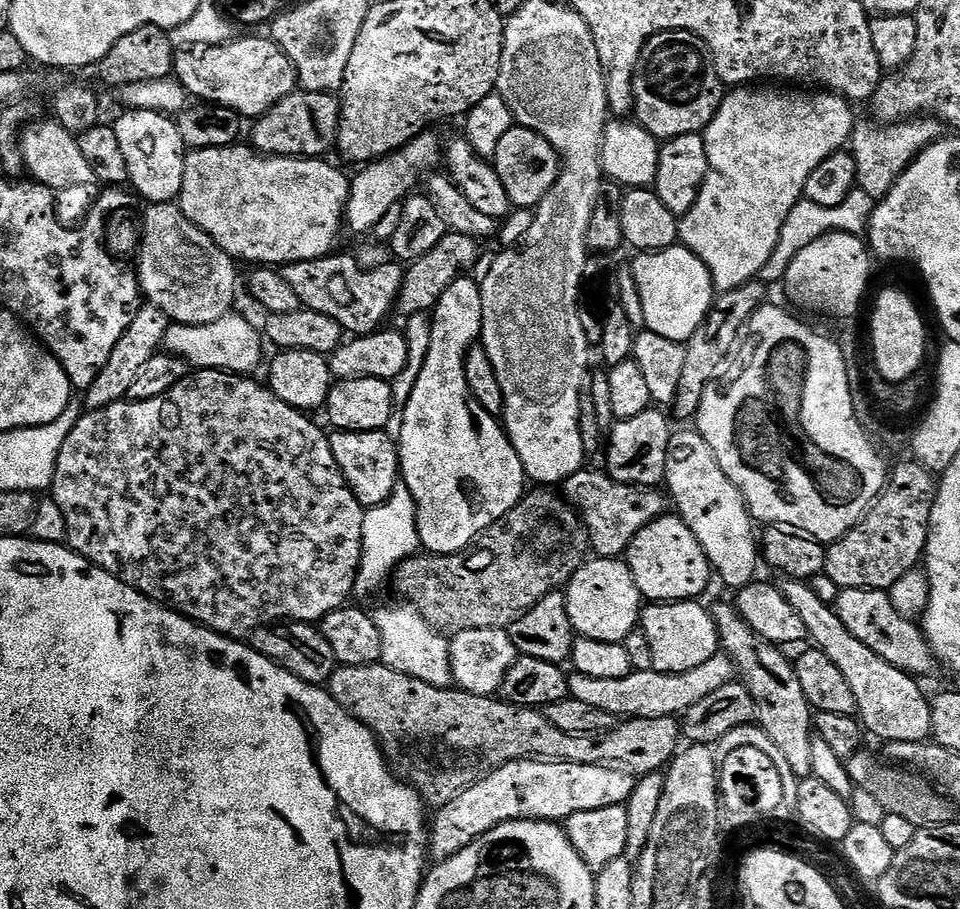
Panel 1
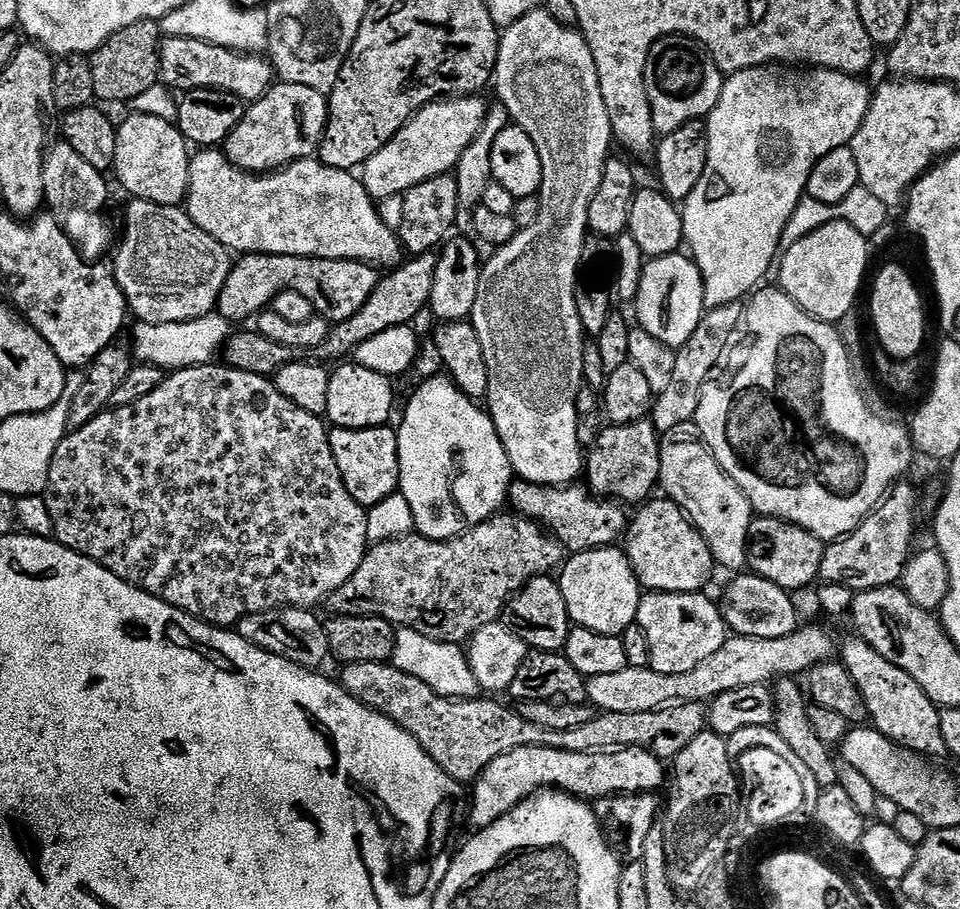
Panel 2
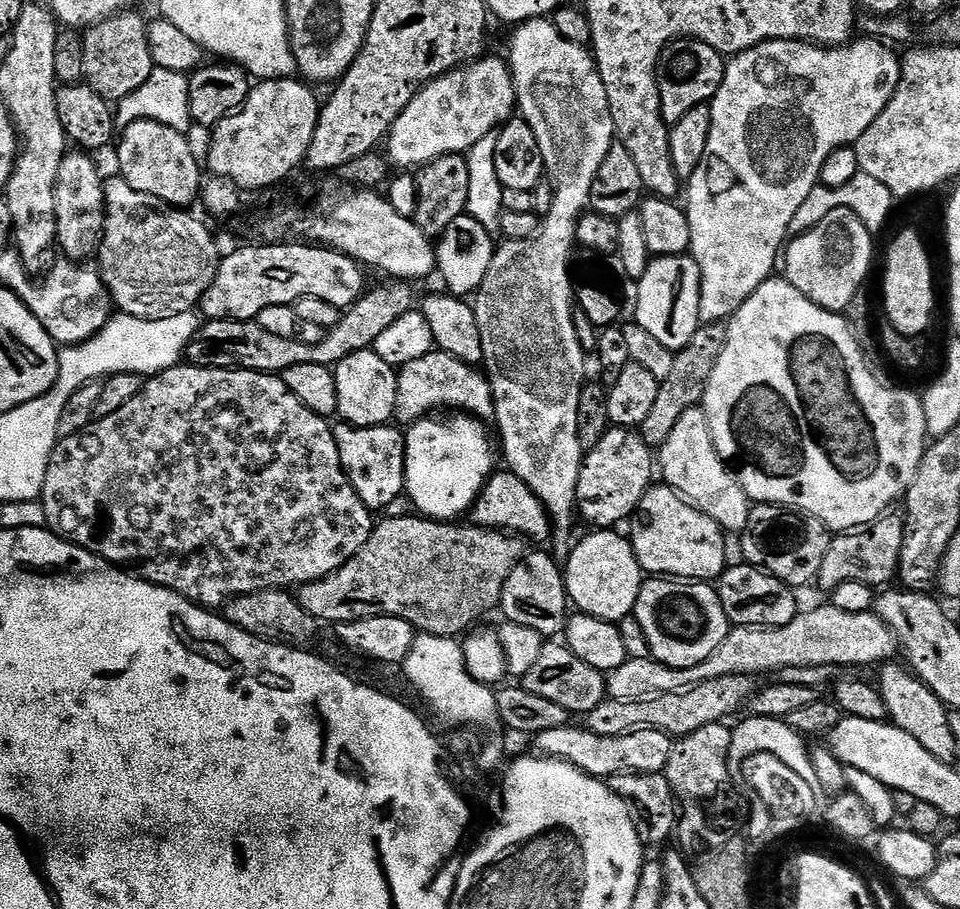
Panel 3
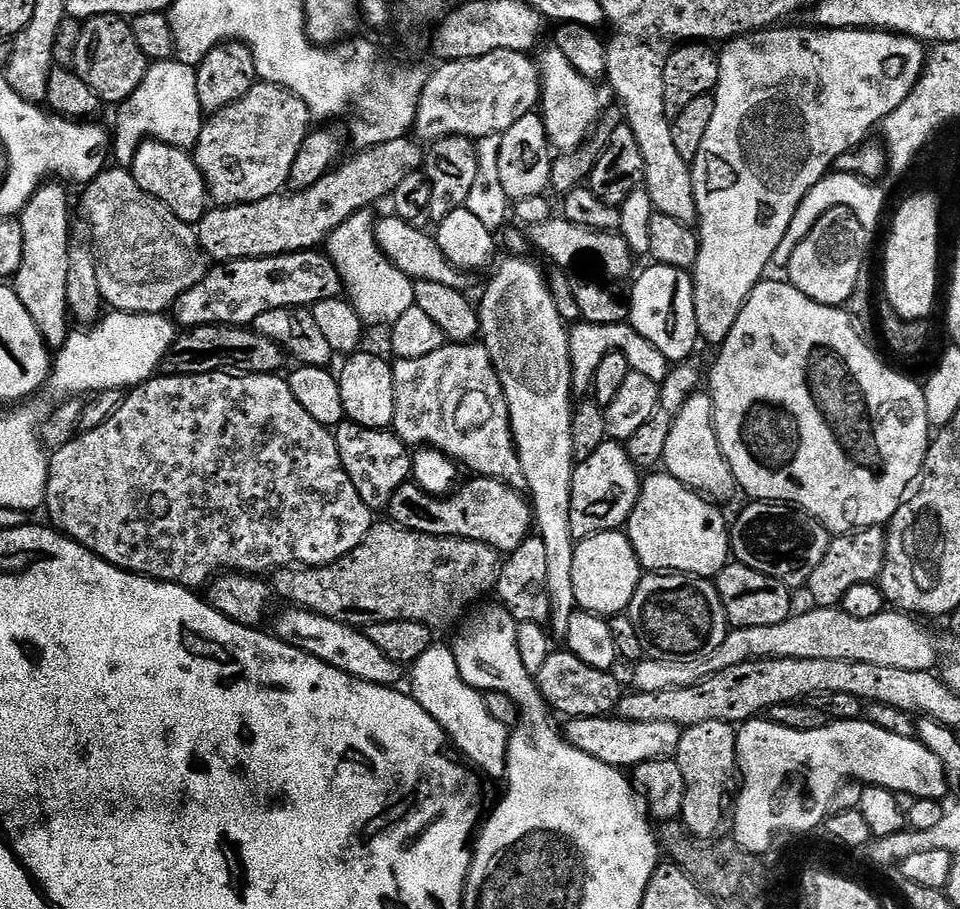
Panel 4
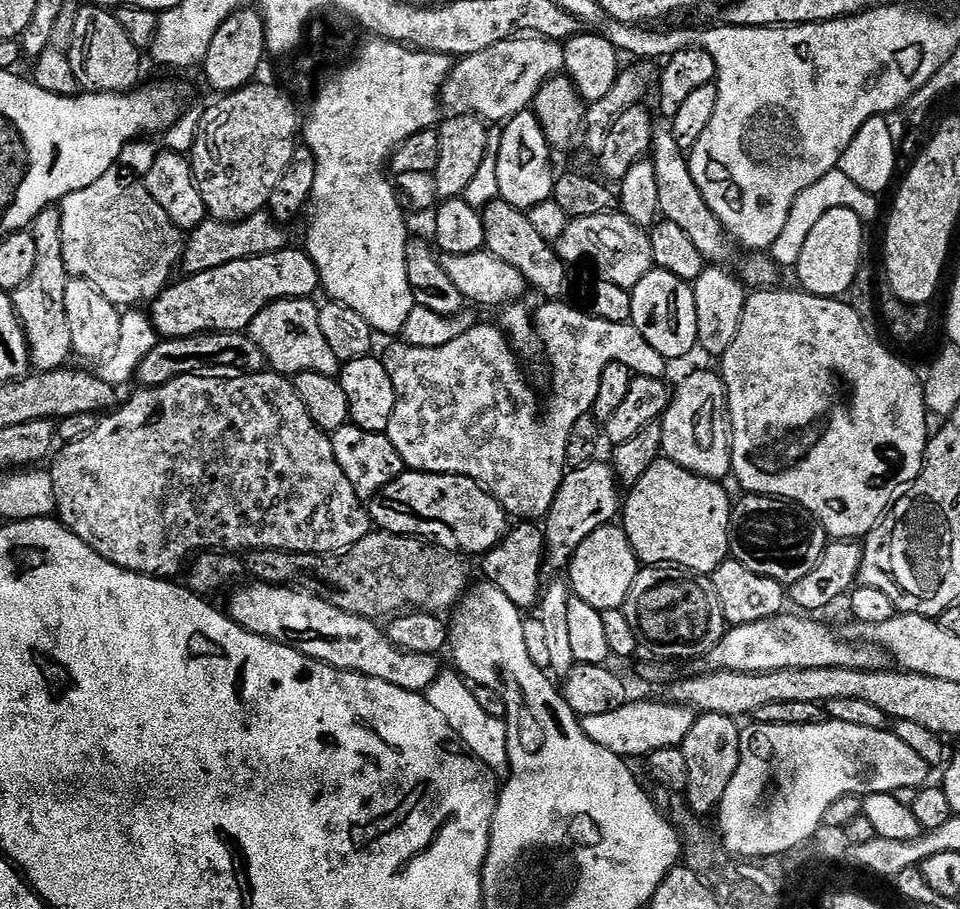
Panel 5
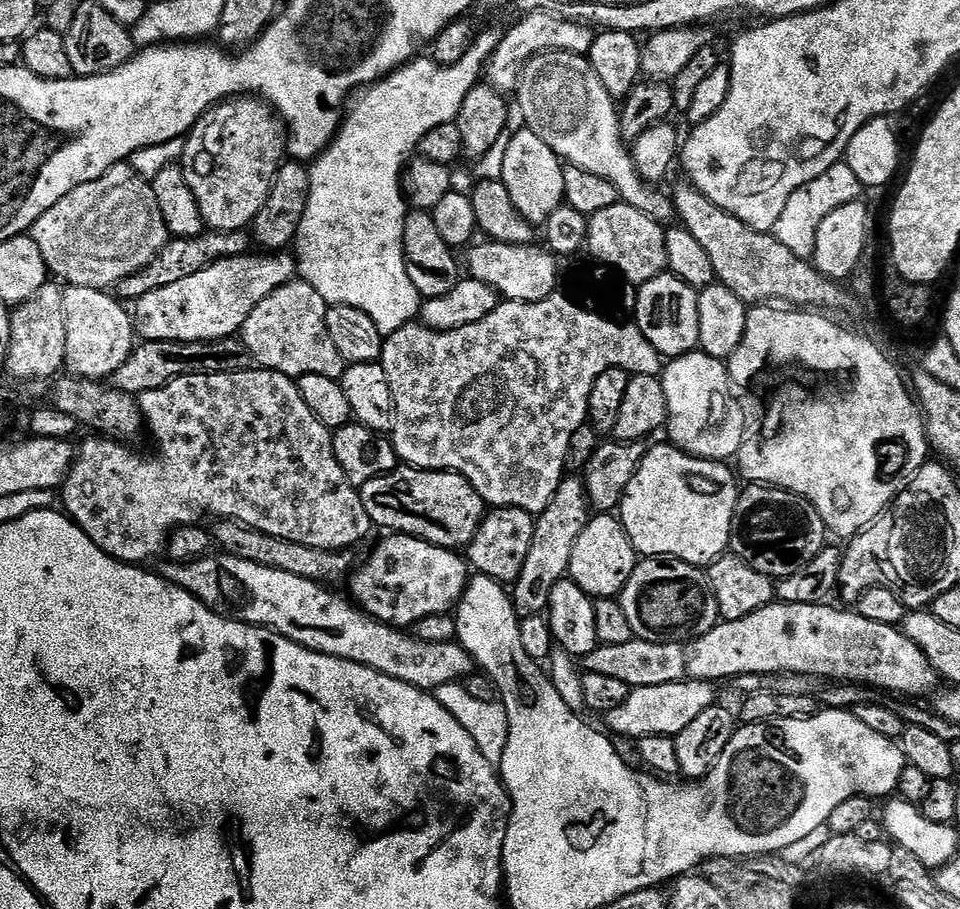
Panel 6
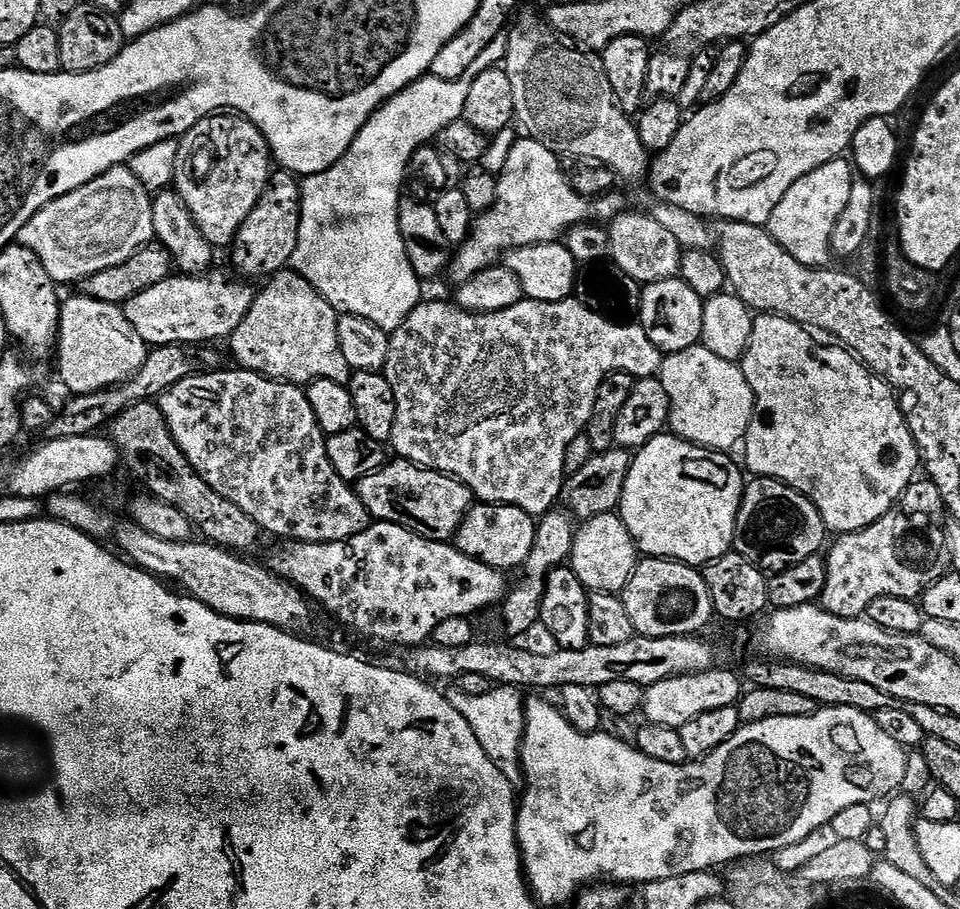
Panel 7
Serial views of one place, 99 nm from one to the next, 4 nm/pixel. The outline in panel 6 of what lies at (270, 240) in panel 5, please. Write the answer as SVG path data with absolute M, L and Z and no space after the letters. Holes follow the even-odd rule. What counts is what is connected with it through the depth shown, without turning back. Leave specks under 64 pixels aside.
M204 231L201 236L194 238L172 238L154 258L138 274L130 274L130 278L122 278L114 289L115 295L124 302L135 302L142 298L142 294L150 294L150 290L162 290L162 286L171 286L174 282L182 282L190 278L190 274L198 274L198 270L206 270L219 260L226 258L238 258L249 255L250 236L247 231L242 232L214 232ZM129 300L129 301L128 301Z

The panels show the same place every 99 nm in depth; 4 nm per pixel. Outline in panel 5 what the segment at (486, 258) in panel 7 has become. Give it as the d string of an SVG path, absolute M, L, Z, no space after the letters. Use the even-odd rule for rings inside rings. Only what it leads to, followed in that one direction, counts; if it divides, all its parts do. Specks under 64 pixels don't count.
M525 110L512 117L511 120L503 125L500 132L500 149L498 150L498 190L500 191L500 196L514 198L515 206L523 210L551 200L554 183L552 155L554 155L553 149L550 147L548 139L544 137L544 131L540 129L540 123L535 111Z

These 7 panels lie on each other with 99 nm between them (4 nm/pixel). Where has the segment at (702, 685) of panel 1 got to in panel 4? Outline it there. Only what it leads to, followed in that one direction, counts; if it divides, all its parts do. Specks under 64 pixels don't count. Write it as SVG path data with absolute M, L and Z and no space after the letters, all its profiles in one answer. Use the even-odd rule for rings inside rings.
M809 607L809 612L793 614L786 622L778 622L778 626L754 626L753 628L732 628L726 634L722 646L718 650L708 652L705 656L693 656L690 660L675 658L645 658L635 665L632 672L631 687L638 692L657 692L671 688L694 686L707 676L718 674L730 666L738 666L753 658L758 660L773 660L774 658L842 658L850 662L870 662L874 666L894 666L894 670L918 670L930 672L938 664L938 648L932 641L932 636L920 624L915 624L911 615L899 610L886 610L874 618L850 618L844 609Z

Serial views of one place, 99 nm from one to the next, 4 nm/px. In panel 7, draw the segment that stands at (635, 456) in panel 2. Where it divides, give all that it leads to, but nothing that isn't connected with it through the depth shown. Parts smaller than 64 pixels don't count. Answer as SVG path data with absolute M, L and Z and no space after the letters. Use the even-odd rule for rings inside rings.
M553 510L544 513L536 522L534 534L534 550L530 550L530 558L526 558L520 581L507 589L506 595L499 605L500 620L510 635L523 638L526 630L534 627L534 622L540 620L542 602L544 601L544 586L550 573L555 568L567 565L572 555L577 525L573 517L564 510Z

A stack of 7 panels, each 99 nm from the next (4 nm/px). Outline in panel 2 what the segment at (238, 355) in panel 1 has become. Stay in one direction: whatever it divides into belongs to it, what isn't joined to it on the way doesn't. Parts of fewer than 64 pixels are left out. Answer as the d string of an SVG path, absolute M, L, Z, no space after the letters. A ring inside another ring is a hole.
M219 311L211 312L197 320L170 322L169 324L137 323L136 348L134 356L137 361L156 364L165 370L194 368L197 364L211 364L217 359L216 351L223 349L230 339L230 322Z

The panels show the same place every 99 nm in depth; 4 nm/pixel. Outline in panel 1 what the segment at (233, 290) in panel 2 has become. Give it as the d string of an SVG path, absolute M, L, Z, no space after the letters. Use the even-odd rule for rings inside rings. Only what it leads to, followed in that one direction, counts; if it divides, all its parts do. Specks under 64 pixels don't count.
M329 254L320 260L303 260L297 264L285 264L282 275L286 282L290 282L294 294L298 294L301 305L310 310L318 310L318 314L326 314L326 318L334 318L344 328L345 333L353 337L370 336L381 327L380 324L388 315L393 315L396 307L396 299L400 293L400 287L404 281L404 268L399 263L380 264L367 272L360 268L360 264L352 256L336 256Z

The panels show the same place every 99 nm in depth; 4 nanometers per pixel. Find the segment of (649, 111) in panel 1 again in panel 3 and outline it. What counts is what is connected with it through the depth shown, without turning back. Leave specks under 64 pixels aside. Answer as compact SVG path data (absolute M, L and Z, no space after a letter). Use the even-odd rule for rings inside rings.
M685 38L666 45L656 64L656 85L665 124L676 124L689 110L694 110L694 106L711 105L722 86L725 67L726 60L721 56L719 47L707 40Z

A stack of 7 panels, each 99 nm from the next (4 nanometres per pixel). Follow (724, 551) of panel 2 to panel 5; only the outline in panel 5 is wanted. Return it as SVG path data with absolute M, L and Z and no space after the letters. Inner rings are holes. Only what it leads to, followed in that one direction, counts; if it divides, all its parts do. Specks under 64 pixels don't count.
M692 372L672 392L672 400L659 421L662 430L663 459L672 460L678 466L694 474L704 476L707 480L723 481L732 471L732 425L728 407L728 392L724 381L712 372Z

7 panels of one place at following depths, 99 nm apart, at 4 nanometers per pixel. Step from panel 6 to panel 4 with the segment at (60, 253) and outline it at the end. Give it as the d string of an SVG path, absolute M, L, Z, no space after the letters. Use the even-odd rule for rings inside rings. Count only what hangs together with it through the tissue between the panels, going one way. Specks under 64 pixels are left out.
M108 166L88 181L84 192L84 216L92 227L92 248L96 251L94 263L98 286L104 303L117 312L167 313L177 298L190 290L207 274L210 261L200 250L193 225L182 222L158 198L146 194L134 182L131 171L124 166Z

